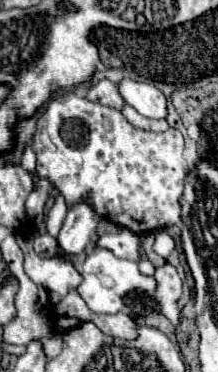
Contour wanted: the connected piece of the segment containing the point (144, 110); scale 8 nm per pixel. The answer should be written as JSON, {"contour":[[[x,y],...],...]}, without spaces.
{"contour":[[[122,79],[118,83],[118,91],[122,99],[134,107],[140,115],[148,119],[164,119],[166,117],[166,97],[150,83],[138,83],[132,79]]]}

